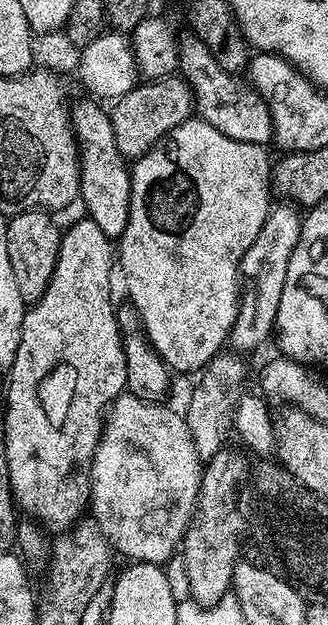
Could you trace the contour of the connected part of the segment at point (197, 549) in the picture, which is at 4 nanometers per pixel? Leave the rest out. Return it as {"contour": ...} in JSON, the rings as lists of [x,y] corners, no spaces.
{"contour":[[[224,447],[213,455],[213,459],[206,462],[203,467],[203,478],[199,484],[199,503],[195,510],[195,516],[190,525],[187,527],[187,533],[183,537],[181,554],[185,559],[186,574],[189,577],[189,591],[191,592],[190,600],[198,605],[216,605],[226,593],[232,592],[231,580],[235,574],[235,566],[241,560],[239,554],[239,540],[245,533],[245,521],[243,525],[243,513],[239,510],[239,484],[243,480],[248,480],[249,469],[247,473],[246,452]]]}

